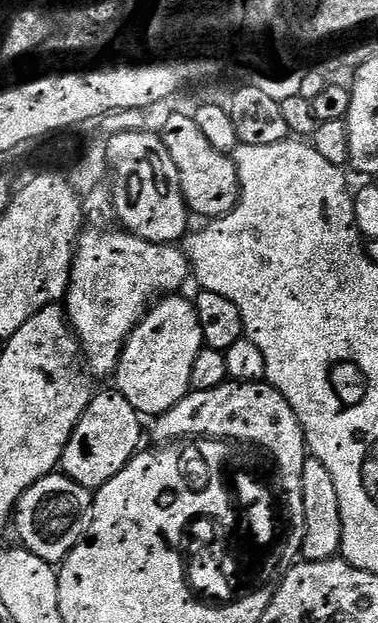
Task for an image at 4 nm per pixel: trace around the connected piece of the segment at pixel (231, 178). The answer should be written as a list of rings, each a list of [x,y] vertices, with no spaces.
[[[172,114],[158,130],[162,144],[166,144],[166,152],[170,152],[170,160],[178,168],[178,176],[182,184],[184,198],[188,202],[189,211],[193,215],[201,214],[204,220],[221,218],[229,214],[240,199],[240,177],[229,155],[218,152],[210,140],[206,140],[202,128],[198,128],[195,117],[188,114]]]

